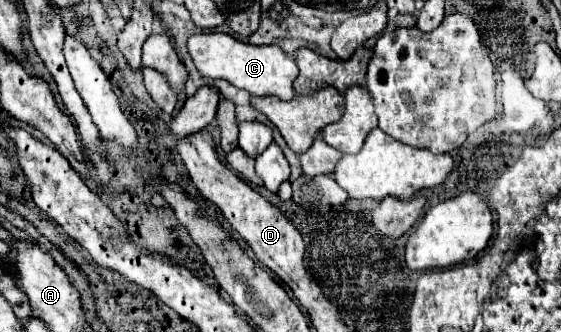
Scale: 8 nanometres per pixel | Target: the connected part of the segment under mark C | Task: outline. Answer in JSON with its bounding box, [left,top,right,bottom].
[188,33,298,99]

